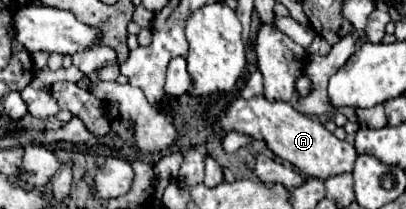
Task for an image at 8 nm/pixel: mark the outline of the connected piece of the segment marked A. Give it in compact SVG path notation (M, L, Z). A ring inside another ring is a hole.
M264 96L250 100L238 98L226 108L224 114L220 114L218 122L226 132L234 130L254 136L256 140L264 140L276 156L294 164L302 174L310 178L326 180L336 174L352 172L354 160L358 156L352 144L348 144L346 140L338 140L318 120L294 110L290 102L268 102Z

